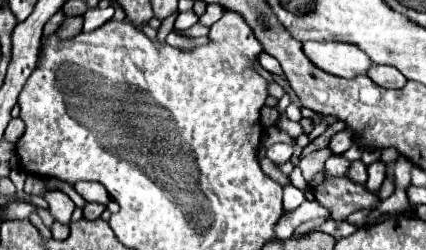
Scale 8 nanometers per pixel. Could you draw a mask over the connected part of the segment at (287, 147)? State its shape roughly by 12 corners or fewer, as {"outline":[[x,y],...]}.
{"outline":[[272,144],[266,156],[274,164],[288,162],[294,154],[292,144]]}

